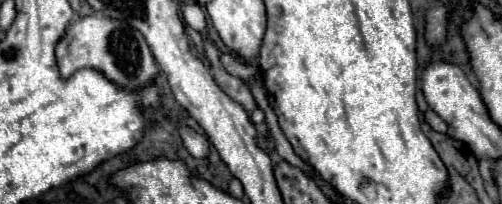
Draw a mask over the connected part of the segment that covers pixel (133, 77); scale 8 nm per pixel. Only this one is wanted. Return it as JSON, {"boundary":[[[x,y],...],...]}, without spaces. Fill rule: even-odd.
{"boundary":[[[84,16],[72,22],[56,44],[56,62],[62,78],[70,78],[80,68],[92,68],[128,92],[138,92],[154,86],[160,78],[158,64],[144,36],[130,24],[104,16]]]}

